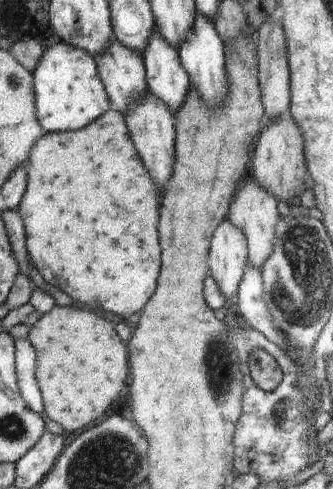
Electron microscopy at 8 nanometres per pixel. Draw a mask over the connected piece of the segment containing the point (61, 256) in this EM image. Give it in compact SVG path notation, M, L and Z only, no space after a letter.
M110 110L82 130L45 133L38 140L38 144L33 147L32 152L34 152L34 156L28 158L27 187L17 209L22 215L25 226L27 256L29 256L36 270L48 284L63 289L73 301L80 302L84 306L102 308L106 312L120 316L132 316L134 312L142 310L146 306L146 302L150 300L152 292L157 290L156 280L160 278L161 272L160 258L164 258L164 256L160 256L161 244L158 244L160 230L158 208L160 208L161 194L146 164L142 162L137 152L125 117L116 110Z

